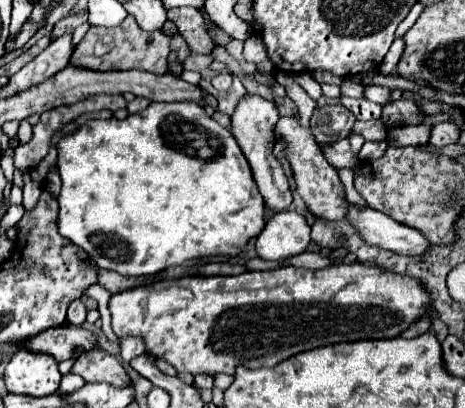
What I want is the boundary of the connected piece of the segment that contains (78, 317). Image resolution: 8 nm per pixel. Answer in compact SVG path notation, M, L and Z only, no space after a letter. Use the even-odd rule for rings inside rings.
M74 300L70 306L68 306L68 322L72 326L82 326L86 322L87 310L84 308L84 304L80 300Z

